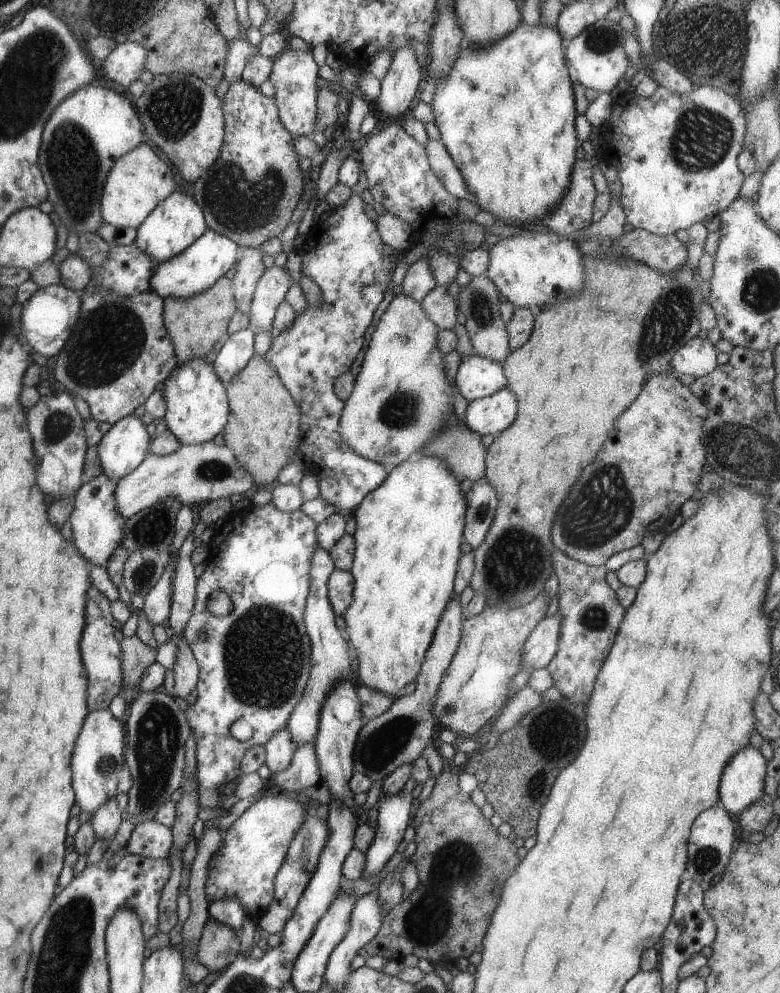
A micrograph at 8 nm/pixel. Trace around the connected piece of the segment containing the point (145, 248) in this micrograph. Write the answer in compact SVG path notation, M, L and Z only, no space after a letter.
M176 188L169 196L161 200L136 228L133 244L143 254L151 256L155 262L165 262L191 246L205 232L205 229L207 225L201 208L195 204L193 197L179 192Z

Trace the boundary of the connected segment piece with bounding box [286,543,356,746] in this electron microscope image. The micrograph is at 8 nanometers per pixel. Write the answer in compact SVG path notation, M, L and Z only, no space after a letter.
M316 543L314 548L311 564L309 564L309 586L302 618L305 632L307 632L311 644L311 666L301 698L293 707L286 722L289 738L293 740L295 746L301 746L301 744L307 744L307 742L309 744L314 743L319 722L319 710L321 710L321 704L325 702L325 696L331 690L331 686L335 686L341 680L349 680L353 683L352 678L356 678L352 674L349 657L347 656L347 642L340 636L335 623L333 623L336 614L327 598L326 584L331 571L334 569L333 561L329 553L325 552L323 548L319 548Z

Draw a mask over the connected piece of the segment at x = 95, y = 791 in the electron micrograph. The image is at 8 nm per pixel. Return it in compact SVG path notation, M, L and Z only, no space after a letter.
M107 708L88 711L71 752L71 786L75 803L90 816L116 795L119 772L124 766L124 748L122 720L115 718Z

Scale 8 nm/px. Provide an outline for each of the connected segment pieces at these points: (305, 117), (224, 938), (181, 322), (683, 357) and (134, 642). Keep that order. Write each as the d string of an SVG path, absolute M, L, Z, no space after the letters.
M286 44L279 54L271 58L272 67L269 82L273 84L275 93L273 99L278 108L278 118L285 130L293 138L300 136L312 137L317 132L316 96L317 64L313 60L311 50L293 50Z
M208 917L199 938L198 963L203 964L209 973L220 972L237 957L239 937L229 926Z
M221 276L207 290L203 290L201 294L189 298L164 298L163 326L169 334L178 364L193 358L203 358L209 350L215 349L225 335L233 312L235 312L235 301L232 280L224 276Z
M693 337L677 349L670 363L676 372L696 379L707 376L718 365L715 356L717 350L714 344L705 338Z
M135 634L120 642L121 686L119 691L125 702L133 702L139 690L143 671L155 662L156 648L145 645Z

